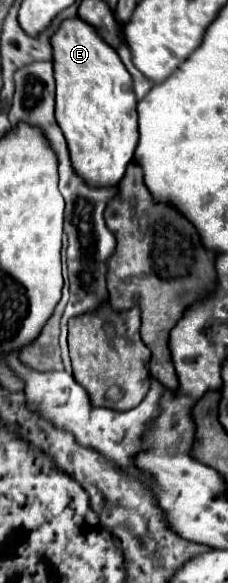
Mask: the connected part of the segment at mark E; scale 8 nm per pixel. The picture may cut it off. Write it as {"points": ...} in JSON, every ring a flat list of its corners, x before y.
{"points":[[67,19,51,37,57,81,55,117,67,139,71,165,91,187,115,187,133,159,139,133,133,81,117,51,109,47,91,25]]}

